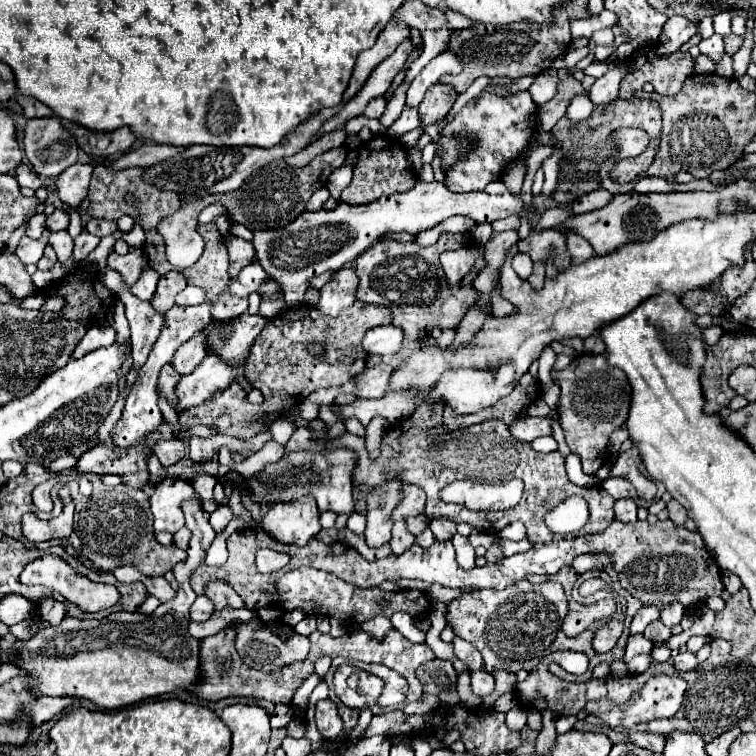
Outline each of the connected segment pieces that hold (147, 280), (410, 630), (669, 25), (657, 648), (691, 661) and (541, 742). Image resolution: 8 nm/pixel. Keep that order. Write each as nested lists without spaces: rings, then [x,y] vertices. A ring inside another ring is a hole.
[[[146,269],[144,273],[142,273],[142,277],[136,281],[136,285],[134,285],[134,289],[130,289],[136,297],[140,297],[142,301],[152,301],[152,297],[154,297],[154,291],[156,291],[156,285],[158,285],[158,279],[160,279],[160,275],[154,271],[154,269]]]
[[[404,611],[394,613],[394,615],[392,615],[392,623],[394,623],[394,629],[398,629],[398,631],[400,631],[408,641],[412,641],[412,643],[422,643],[424,637],[426,637],[424,631],[416,629],[416,627],[412,625],[412,617],[410,617],[408,613],[404,613]]]
[[[678,15],[670,17],[658,37],[658,47],[656,47],[658,57],[668,57],[674,51],[678,51],[692,35],[696,35],[696,31],[698,31],[698,23],[690,23]]]
[[[656,641],[650,655],[652,655],[654,661],[668,661],[670,659],[670,647],[666,643],[662,643],[662,641]]]
[[[686,651],[686,653],[678,653],[678,655],[672,659],[672,663],[674,663],[674,667],[676,667],[678,671],[692,671],[692,669],[696,669],[696,665],[698,665],[698,657],[696,657],[694,653]]]
[[[544,711],[542,713],[542,721],[544,721],[544,729],[538,733],[538,739],[536,739],[536,751],[542,753],[542,755],[550,755],[552,753],[552,747],[554,747],[554,737],[556,737],[556,729],[554,729],[554,713],[550,711]]]

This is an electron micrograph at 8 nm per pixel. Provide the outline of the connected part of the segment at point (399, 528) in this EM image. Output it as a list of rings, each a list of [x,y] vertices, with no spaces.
[[[398,519],[394,521],[394,529],[392,529],[392,539],[390,539],[390,545],[392,545],[392,553],[398,555],[398,553],[404,553],[410,545],[414,543],[414,535],[406,531],[406,521],[404,519]]]

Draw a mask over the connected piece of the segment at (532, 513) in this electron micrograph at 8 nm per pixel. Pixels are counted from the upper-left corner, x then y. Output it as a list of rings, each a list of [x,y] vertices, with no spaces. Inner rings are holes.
[[[422,403],[416,407],[416,411],[412,413],[410,419],[392,423],[390,429],[382,437],[382,455],[376,461],[370,461],[364,437],[351,433],[344,433],[336,437],[326,445],[326,448],[330,451],[347,448],[356,453],[358,465],[354,469],[354,485],[374,487],[374,485],[380,485],[394,477],[402,477],[404,483],[414,483],[414,485],[422,487],[428,495],[428,503],[426,503],[428,519],[446,517],[456,523],[468,523],[480,531],[488,527],[490,533],[500,531],[502,527],[510,525],[512,521],[522,521],[526,525],[526,535],[532,543],[550,543],[554,539],[560,539],[560,535],[554,535],[544,525],[546,501],[558,503],[570,495],[580,495],[582,487],[570,483],[570,479],[566,477],[566,469],[564,469],[564,457],[558,451],[536,453],[528,443],[514,439],[502,421],[494,421],[494,419],[484,421],[474,427],[468,427],[468,429],[440,435],[436,439],[430,439],[426,435],[426,431],[440,425],[442,409],[438,409],[434,413],[428,413],[428,411],[430,409]],[[518,467],[520,467],[520,479],[524,481],[524,495],[520,499],[520,505],[511,508],[510,511],[502,511],[500,519],[488,519],[484,511],[470,511],[470,509],[464,509],[464,505],[442,503],[438,499],[440,489],[456,479],[472,479],[474,483],[478,483],[478,481],[510,481],[516,477]]]

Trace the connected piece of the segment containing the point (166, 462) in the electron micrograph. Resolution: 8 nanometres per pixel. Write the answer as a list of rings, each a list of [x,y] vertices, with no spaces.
[[[176,439],[158,441],[154,447],[154,455],[162,463],[162,467],[170,467],[170,465],[176,465],[180,459],[184,459],[186,445],[184,445],[184,441],[176,441]]]

